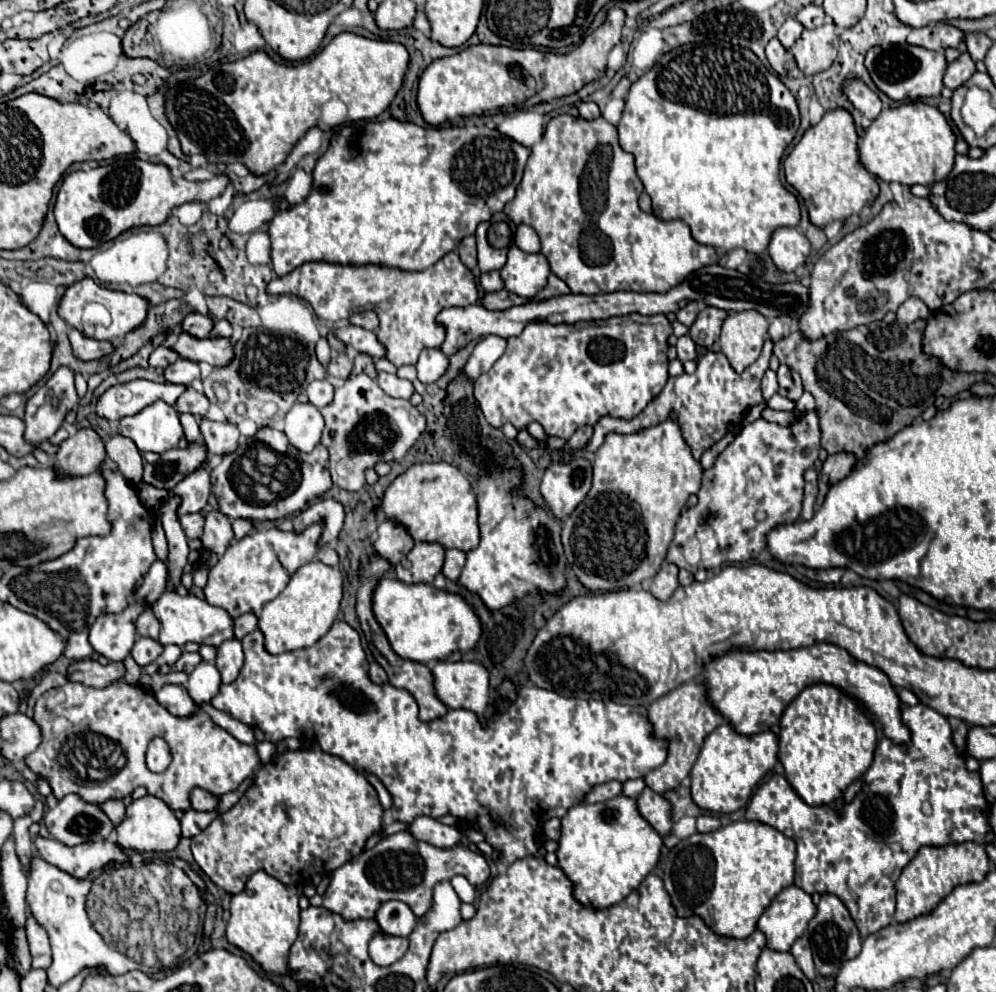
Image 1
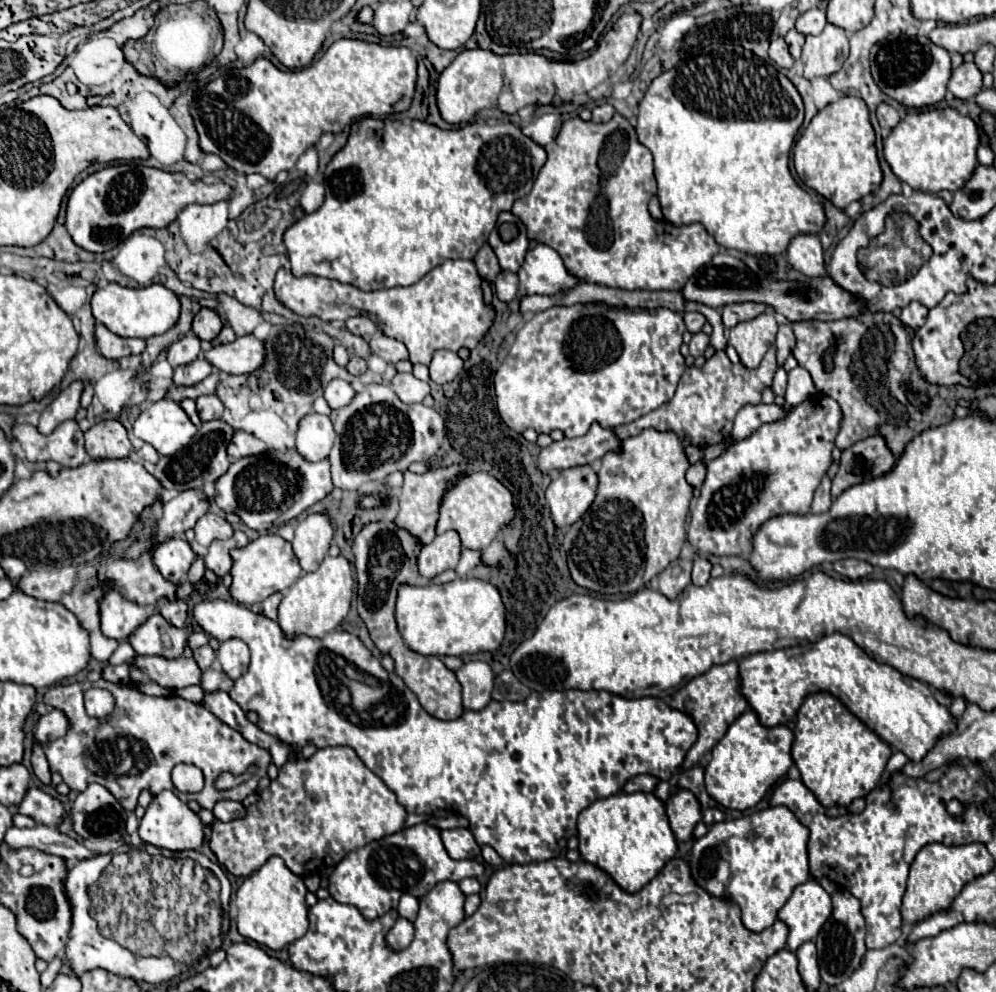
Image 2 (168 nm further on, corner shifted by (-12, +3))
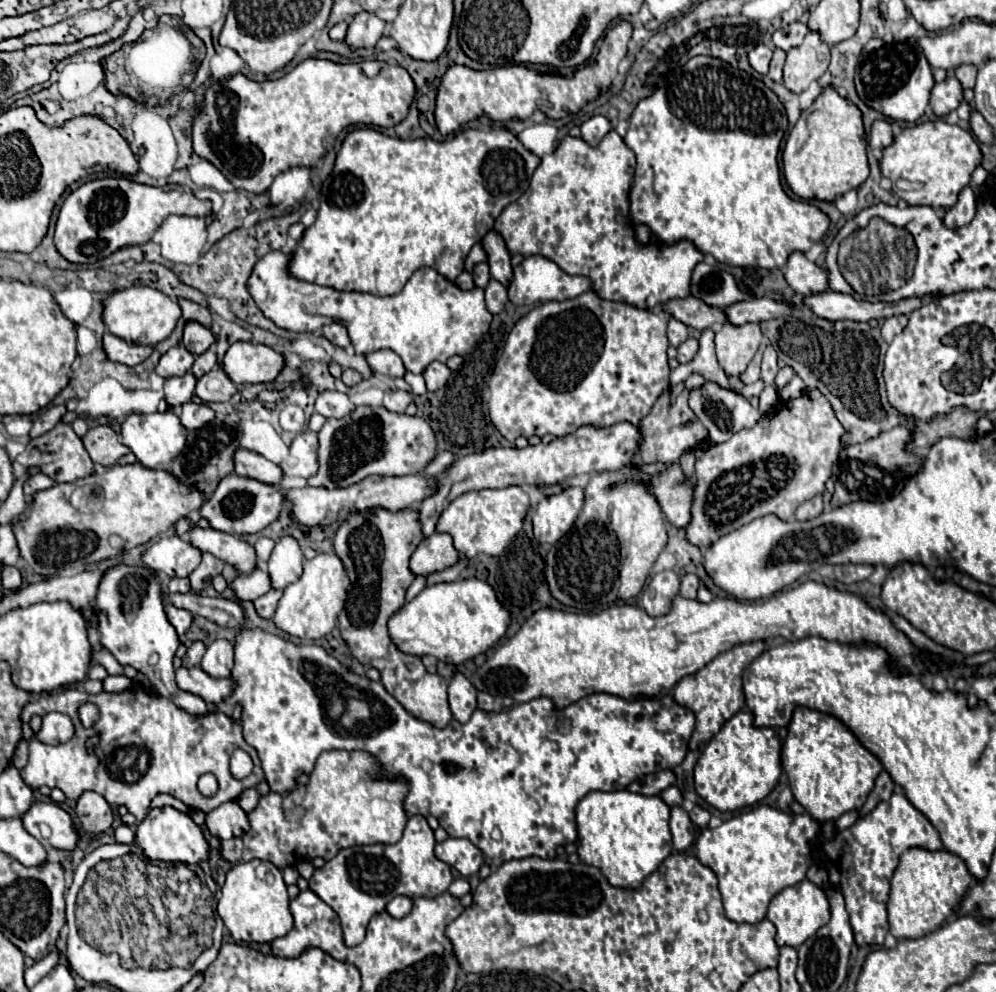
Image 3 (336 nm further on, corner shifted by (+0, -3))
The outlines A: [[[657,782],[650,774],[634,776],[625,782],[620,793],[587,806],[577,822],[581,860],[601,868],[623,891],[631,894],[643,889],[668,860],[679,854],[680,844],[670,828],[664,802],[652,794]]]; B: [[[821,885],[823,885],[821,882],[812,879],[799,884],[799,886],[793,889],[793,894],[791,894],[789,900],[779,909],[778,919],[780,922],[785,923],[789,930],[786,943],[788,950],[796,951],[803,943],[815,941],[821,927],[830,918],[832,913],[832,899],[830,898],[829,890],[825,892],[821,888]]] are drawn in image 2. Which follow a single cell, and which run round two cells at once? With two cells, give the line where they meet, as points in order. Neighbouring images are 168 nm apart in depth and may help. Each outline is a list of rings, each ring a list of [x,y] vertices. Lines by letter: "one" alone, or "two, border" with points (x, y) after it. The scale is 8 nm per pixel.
A: two, border (620, 793), (631, 793), (633, 791), (651, 793)
B: one

